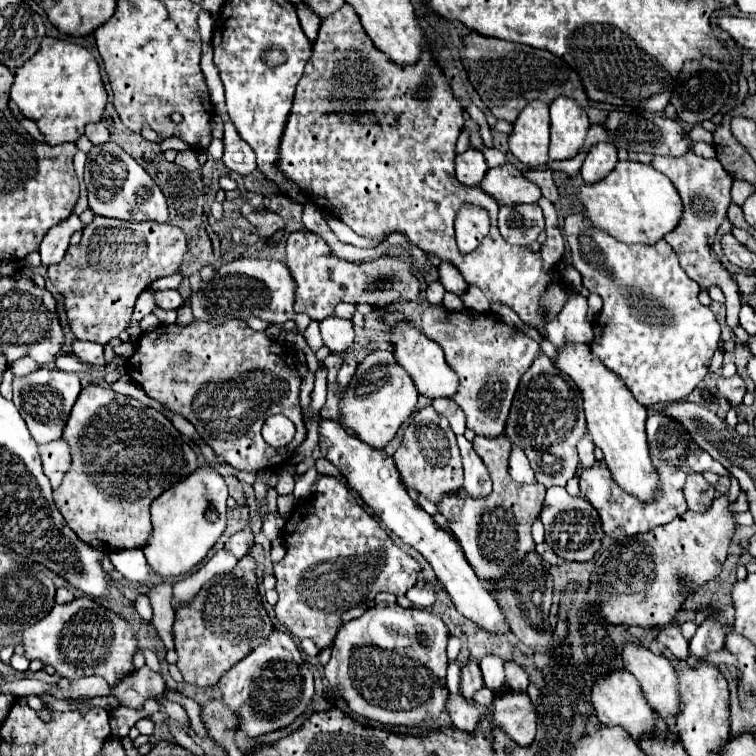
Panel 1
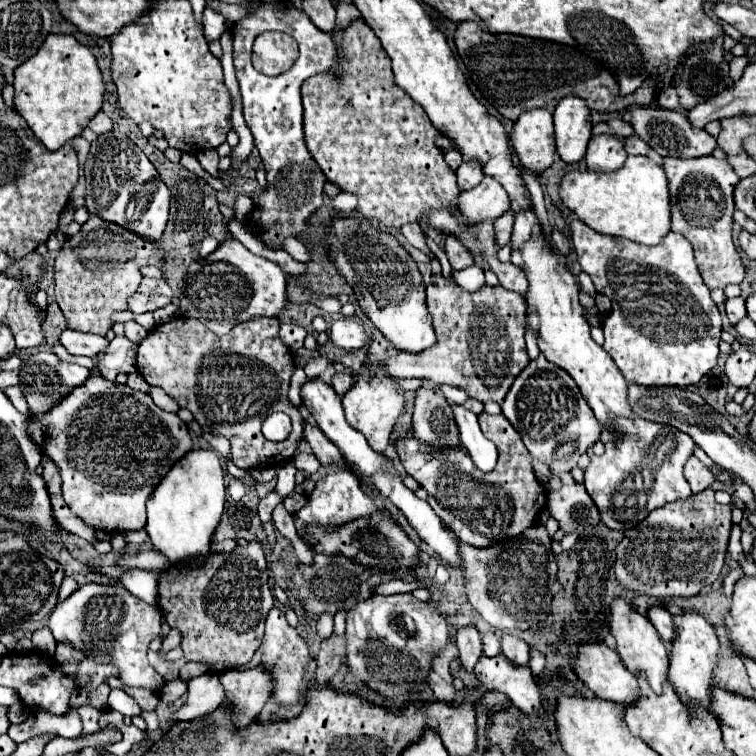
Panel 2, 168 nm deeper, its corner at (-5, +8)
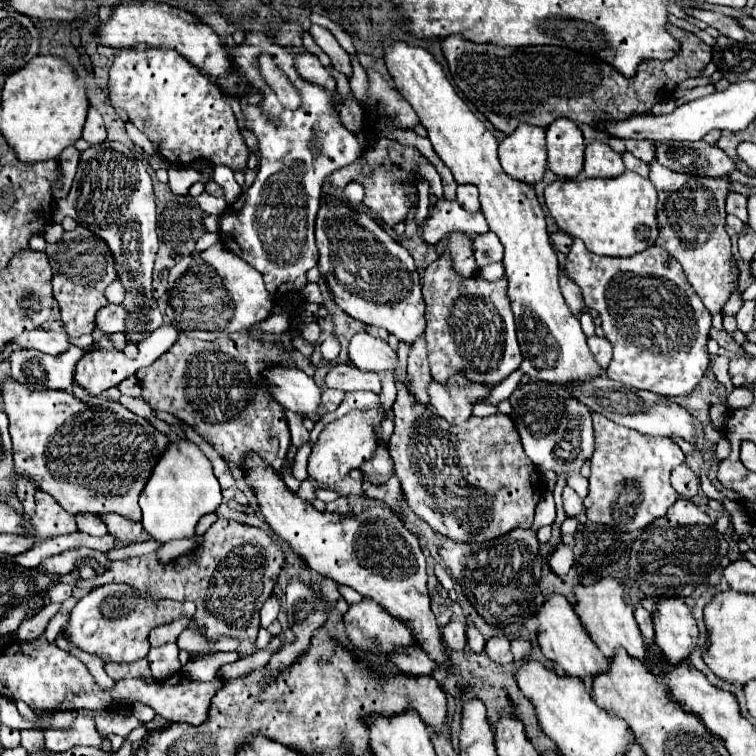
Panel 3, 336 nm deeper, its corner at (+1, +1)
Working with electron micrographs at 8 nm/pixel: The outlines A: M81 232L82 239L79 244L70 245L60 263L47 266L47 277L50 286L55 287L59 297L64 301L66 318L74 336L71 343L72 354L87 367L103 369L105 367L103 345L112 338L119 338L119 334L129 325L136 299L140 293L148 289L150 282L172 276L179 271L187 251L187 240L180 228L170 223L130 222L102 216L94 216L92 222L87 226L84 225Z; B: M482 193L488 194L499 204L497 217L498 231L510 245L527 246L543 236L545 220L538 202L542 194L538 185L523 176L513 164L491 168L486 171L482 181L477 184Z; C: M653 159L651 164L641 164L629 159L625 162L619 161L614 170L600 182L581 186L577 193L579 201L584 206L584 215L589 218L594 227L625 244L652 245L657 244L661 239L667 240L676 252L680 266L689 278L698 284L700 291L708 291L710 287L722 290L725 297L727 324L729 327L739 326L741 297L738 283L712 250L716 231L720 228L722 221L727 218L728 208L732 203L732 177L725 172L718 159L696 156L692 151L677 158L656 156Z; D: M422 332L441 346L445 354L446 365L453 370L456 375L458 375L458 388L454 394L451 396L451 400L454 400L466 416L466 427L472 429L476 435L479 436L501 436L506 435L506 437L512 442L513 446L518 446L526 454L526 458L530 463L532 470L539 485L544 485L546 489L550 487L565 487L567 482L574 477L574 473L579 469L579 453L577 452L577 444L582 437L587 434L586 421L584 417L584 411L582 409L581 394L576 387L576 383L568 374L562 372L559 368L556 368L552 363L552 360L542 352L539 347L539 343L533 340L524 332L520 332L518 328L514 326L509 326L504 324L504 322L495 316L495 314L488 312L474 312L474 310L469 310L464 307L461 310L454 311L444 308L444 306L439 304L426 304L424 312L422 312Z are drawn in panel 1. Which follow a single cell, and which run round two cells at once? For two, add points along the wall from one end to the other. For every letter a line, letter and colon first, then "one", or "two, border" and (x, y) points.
A: two, border (74, 339), (89, 340), (102, 345)
B: two, border (537, 203), (518, 203), (515, 206), (499, 205)
C: two, border (652, 163), (669, 180), (679, 195), (681, 203), (679, 220), (663, 238)
D: two, border (541, 349), (520, 377), (504, 421), (504, 434)

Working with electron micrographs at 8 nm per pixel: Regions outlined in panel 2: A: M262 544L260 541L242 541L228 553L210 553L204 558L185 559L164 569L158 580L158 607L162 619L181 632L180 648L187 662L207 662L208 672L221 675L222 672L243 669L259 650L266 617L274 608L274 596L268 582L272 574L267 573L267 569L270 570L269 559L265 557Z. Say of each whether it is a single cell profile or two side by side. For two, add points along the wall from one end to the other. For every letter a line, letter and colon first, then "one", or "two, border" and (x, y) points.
A: one

